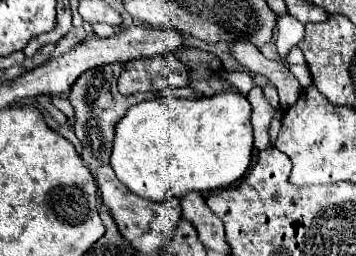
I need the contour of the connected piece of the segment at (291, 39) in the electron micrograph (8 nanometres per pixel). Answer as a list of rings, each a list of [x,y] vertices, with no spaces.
[[[279,16],[277,20],[277,28],[279,28],[279,34],[277,34],[277,50],[279,54],[287,54],[293,46],[297,46],[301,40],[303,40],[303,34],[305,34],[305,24],[301,24],[299,20],[295,20],[293,16]]]

